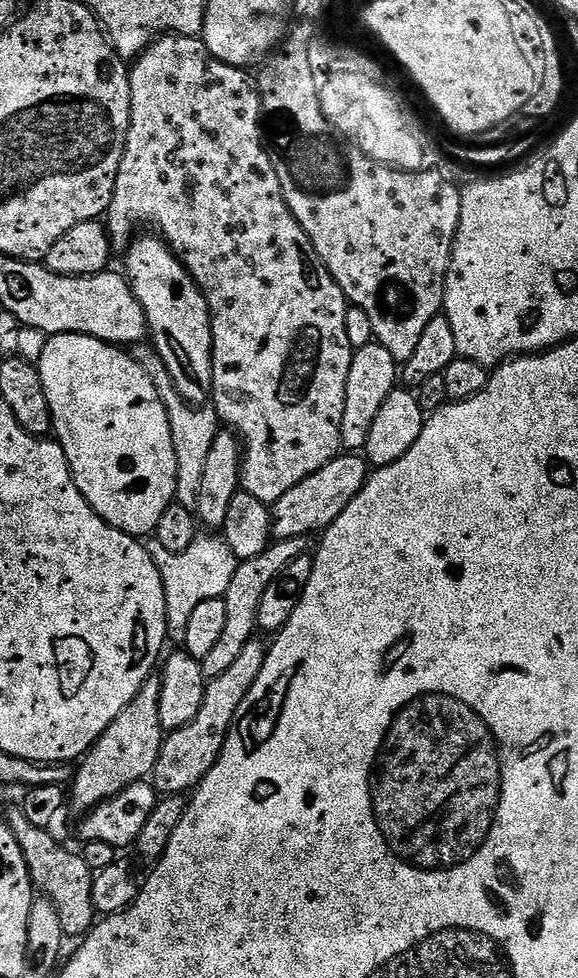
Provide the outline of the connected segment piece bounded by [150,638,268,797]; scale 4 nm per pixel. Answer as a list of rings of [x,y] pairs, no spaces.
[[[260,638],[246,642],[242,654],[238,654],[230,670],[226,670],[226,674],[211,677],[205,683],[202,710],[198,710],[196,717],[183,728],[176,728],[165,735],[158,762],[154,762],[150,777],[152,787],[161,797],[191,793],[206,778],[206,774],[210,774],[222,754],[222,746],[226,746],[226,738],[238,714],[238,706],[242,706],[242,698],[250,694],[250,686],[254,686],[258,674],[262,674],[262,666],[267,657],[268,648]]]

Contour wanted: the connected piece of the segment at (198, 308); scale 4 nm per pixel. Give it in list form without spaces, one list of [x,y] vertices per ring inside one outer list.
[[[152,234],[153,236],[144,236],[141,238],[133,239],[132,243],[128,246],[126,259],[128,259],[128,272],[126,271],[126,279],[132,286],[132,292],[138,298],[138,302],[144,307],[146,314],[146,322],[148,323],[148,336],[156,353],[162,358],[162,362],[166,362],[166,370],[170,370],[170,378],[174,378],[174,386],[178,390],[178,394],[182,394],[182,398],[186,398],[189,404],[197,406],[204,406],[209,403],[210,397],[214,392],[214,381],[212,379],[212,316],[208,313],[208,303],[202,294],[202,290],[192,280],[192,275],[184,268],[184,263],[172,252],[172,249],[164,243],[159,235]]]

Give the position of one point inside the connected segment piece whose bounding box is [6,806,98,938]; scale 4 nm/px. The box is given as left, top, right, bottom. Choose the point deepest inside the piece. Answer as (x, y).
(63, 875)

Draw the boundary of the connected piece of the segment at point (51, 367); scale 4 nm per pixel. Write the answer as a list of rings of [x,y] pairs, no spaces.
[[[73,332],[51,337],[46,350],[42,350],[42,358],[38,367],[42,386],[46,386],[46,398],[50,401],[54,439],[57,444],[62,446],[62,450],[66,454],[67,467],[72,472],[78,490],[82,490],[86,502],[90,502],[92,509],[110,526],[137,538],[151,537],[156,531],[158,521],[162,519],[162,513],[176,500],[176,479],[180,473],[180,467],[174,454],[174,442],[170,434],[170,422],[166,414],[166,406],[162,402],[162,398],[158,398],[158,390],[154,386],[154,382],[150,382],[150,374],[146,370],[142,370],[139,362],[123,347],[107,344],[105,340],[99,340],[93,336],[83,336]]]

